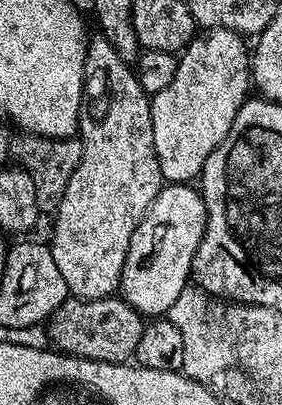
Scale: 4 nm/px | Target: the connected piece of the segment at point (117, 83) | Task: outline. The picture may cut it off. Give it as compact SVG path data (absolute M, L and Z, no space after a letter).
M99 33L88 40L84 58L84 91L80 95L80 122L78 138L82 145L82 161L62 193L62 201L54 213L52 239L50 246L52 256L66 281L69 296L77 299L107 299L117 294L122 265L130 249L130 237L158 197L162 180L160 166L154 149L154 129L152 128L152 105L150 96L142 89L136 79L135 70Z

